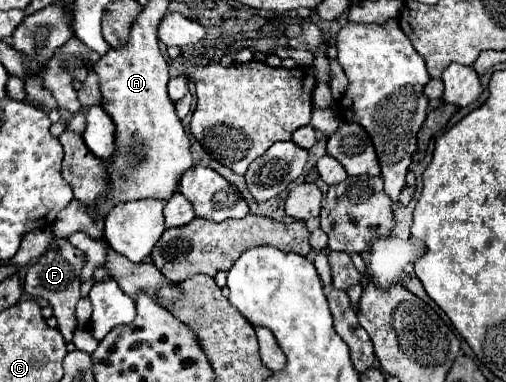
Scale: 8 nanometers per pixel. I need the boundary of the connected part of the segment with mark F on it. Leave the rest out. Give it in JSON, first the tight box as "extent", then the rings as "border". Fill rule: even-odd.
{"extent":[25,238,83,342],"border":[[[53,238],[47,252],[27,270],[27,276],[25,276],[25,292],[31,294],[31,296],[41,296],[45,300],[49,300],[53,312],[55,312],[55,318],[59,322],[59,332],[63,334],[63,338],[67,342],[71,342],[73,338],[73,332],[75,332],[75,304],[79,302],[79,274],[81,274],[81,268],[83,268],[83,252],[79,248],[75,248],[69,240],[63,240],[63,238]]]}

